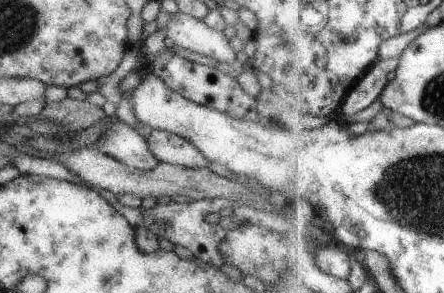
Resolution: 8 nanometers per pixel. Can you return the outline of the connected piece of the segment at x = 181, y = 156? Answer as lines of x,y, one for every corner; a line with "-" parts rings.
152,129
147,143
158,162
186,168
209,168
208,159
190,141
174,133

